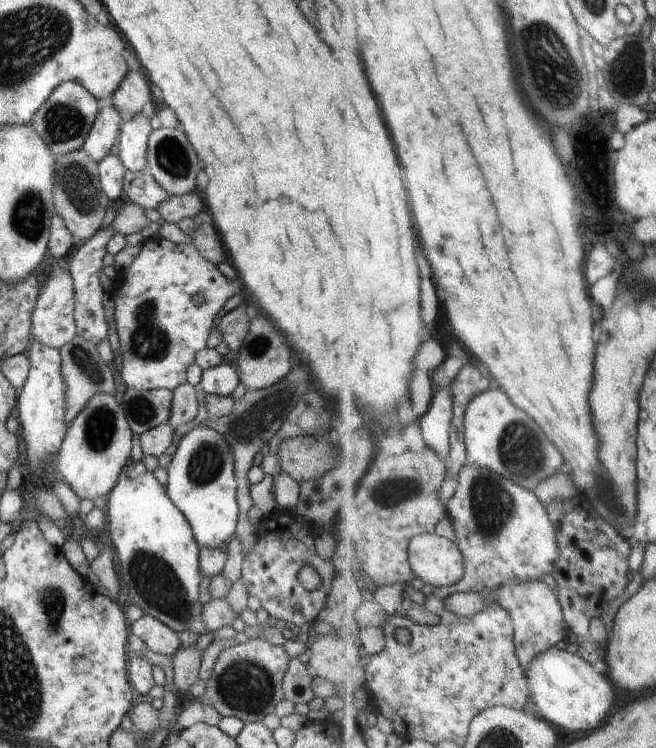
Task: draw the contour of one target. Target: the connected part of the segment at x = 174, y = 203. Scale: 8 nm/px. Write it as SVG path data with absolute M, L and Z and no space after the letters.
M186 193L185 195L170 196L156 209L166 223L174 223L175 225L182 218L194 218L196 215L204 216L204 206L202 199L195 193Z

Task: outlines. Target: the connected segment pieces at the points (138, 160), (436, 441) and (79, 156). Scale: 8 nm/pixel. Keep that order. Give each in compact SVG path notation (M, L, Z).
M143 113L124 119L124 126L120 127L121 134L118 158L122 161L126 171L144 172L147 166L147 144L150 131L150 119Z
M454 381L437 393L430 412L422 418L421 427L428 446L435 448L446 458L451 445L452 423L455 417Z
M84 149L72 151L56 158L53 178L53 203L71 235L78 240L88 240L100 230L110 199L104 194L97 177L97 162Z

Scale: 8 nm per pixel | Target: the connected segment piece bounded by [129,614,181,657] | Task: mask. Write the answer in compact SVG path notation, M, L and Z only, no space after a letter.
M144 614L129 623L129 631L138 636L148 649L164 656L173 657L181 646L179 634L150 615Z

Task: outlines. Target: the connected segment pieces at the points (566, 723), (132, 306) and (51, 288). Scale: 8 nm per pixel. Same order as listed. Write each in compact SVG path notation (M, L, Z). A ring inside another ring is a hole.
M556 647L540 655L531 664L527 677L532 698L550 723L580 732L596 730L604 724L616 702L616 688L610 684L608 674L597 674L592 665L578 652L574 654Z
M162 237L146 238L143 241L140 253L132 262L130 268L119 271L114 278L113 287L110 292L114 300L115 310L115 329L119 338L120 352L122 357L122 366L120 366L120 374L123 382L127 384L127 388L138 390L152 390L152 389L168 389L173 391L178 386L187 382L187 370L189 366L195 363L196 353L206 348L206 340L208 340L210 331L212 331L214 318L218 316L218 312L222 310L224 303L228 298L232 298L235 294L240 294L242 290L238 288L236 281L228 280L221 272L217 265L212 264L206 260L193 244L182 243L181 245L174 244ZM194 294L202 294L204 302L200 305L193 300Z
M65 272L62 276L55 276L52 273L48 278L44 278L41 293L36 299L31 314L32 341L36 340L41 345L59 349L77 335L74 318L75 296L73 284L73 278L68 272Z

